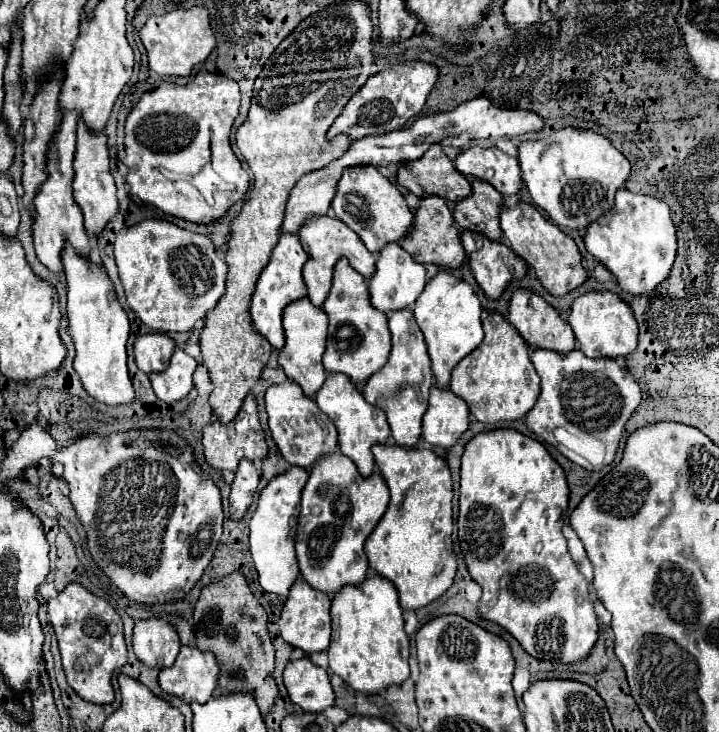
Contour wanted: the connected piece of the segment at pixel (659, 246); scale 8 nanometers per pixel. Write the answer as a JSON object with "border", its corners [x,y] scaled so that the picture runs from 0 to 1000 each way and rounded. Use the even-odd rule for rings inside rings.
{"border":[[[864,257],[855,268],[853,287],[816,311],[814,339],[847,366],[866,399],[880,404],[905,402],[930,380],[942,347],[942,322],[930,281],[922,273],[880,265],[872,257]]]}

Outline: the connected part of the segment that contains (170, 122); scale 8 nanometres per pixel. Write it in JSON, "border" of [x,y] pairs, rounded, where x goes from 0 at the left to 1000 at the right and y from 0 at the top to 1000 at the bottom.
{"border":[[[277,96],[257,117],[235,115],[199,128],[174,167],[171,221],[179,231],[177,249],[182,272],[191,279],[218,281],[238,295],[274,306],[291,306],[305,299],[305,292],[310,295],[313,287],[338,272],[346,257],[346,240],[335,230],[335,221],[324,213],[318,194],[324,164],[332,156],[332,137],[335,126],[327,109],[288,96]]]}

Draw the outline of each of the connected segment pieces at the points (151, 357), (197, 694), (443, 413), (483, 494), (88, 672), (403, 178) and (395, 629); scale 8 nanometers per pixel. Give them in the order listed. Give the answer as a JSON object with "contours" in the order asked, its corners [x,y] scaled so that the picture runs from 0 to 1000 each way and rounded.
{"contours":[[[[199,456],[185,470],[188,497],[202,511],[224,508],[232,503],[243,467],[232,456]]],[[[255,883],[243,907],[221,918],[221,937],[227,940],[227,945],[249,951],[257,959],[274,956],[277,962],[285,962],[302,937],[302,923],[305,923],[305,910],[296,891],[280,891],[274,883]]],[[[599,530],[597,557],[588,568],[588,598],[616,615],[630,612],[652,582],[650,552],[627,533]]],[[[719,587],[672,590],[647,609],[638,689],[641,754],[655,790],[672,803],[669,822],[663,825],[666,842],[705,861],[741,899],[780,907],[814,902],[830,877],[833,852],[819,820],[816,792],[803,779],[780,727],[791,689],[783,639],[764,623],[752,604]]],[[[93,798],[82,814],[65,820],[68,850],[76,861],[88,915],[96,937],[121,959],[154,962],[160,954],[154,923],[177,904],[177,883],[171,872],[171,850],[160,831],[140,814],[124,809],[113,798]]],[[[602,197],[586,219],[555,224],[552,249],[583,270],[613,268],[624,276],[638,276],[655,265],[652,246],[636,235],[611,197]]],[[[519,787],[499,801],[480,801],[460,822],[460,847],[463,869],[458,883],[458,913],[494,945],[524,948],[547,934],[561,934],[569,926],[569,872],[561,861],[561,833],[555,828],[552,809],[541,792]]]]}

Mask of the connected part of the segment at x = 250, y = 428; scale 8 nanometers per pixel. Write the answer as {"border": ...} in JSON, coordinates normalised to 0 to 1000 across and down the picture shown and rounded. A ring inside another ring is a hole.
{"border":[[[344,538],[335,560],[321,579],[307,579],[305,574],[288,579],[282,585],[282,609],[285,609],[285,626],[288,634],[299,642],[321,642],[327,645],[332,631],[338,626],[357,631],[371,626],[371,604],[369,604],[369,590],[360,579],[360,566],[357,566],[357,549],[352,538]]]}

